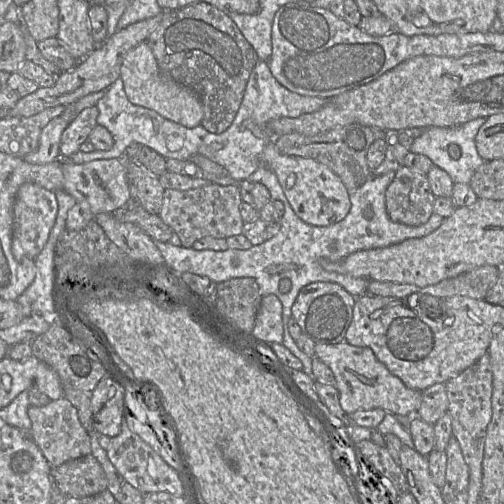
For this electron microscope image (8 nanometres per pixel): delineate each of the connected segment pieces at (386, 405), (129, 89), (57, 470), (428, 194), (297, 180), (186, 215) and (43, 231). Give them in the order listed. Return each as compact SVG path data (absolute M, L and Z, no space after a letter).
M346 341L316 344L315 356L333 371L342 409L351 416L359 410L383 409L401 416L416 416L422 403L422 391L408 388L380 362L369 347L353 346Z
M146 41L138 44L126 54L120 68L120 79L123 82L126 96L132 104L154 110L164 118L187 128L201 125L204 110L199 96L159 68Z
M92 454L52 467L52 477L66 497L93 496L108 486L106 473Z
M403 165L387 187L385 206L393 222L420 226L434 213L435 199L427 175Z
M274 141L264 149L264 165L276 174L293 211L307 224L330 226L348 215L351 209L348 189L328 166L312 158L284 155Z
M212 183L186 191L166 189L159 215L178 235L182 246L190 248L196 241L207 236L226 239L243 233L244 222L240 214L242 202L237 185Z
M26 182L19 187L13 208L11 242L11 251L16 260L35 259L38 256L47 243L57 211L55 191L47 190L34 182Z

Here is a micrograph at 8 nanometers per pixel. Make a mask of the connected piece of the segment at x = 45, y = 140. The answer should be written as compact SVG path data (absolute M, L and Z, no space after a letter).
M73 103L64 112L52 119L42 130L38 147L23 159L32 164L47 164L60 158L60 139L63 131L73 120Z

